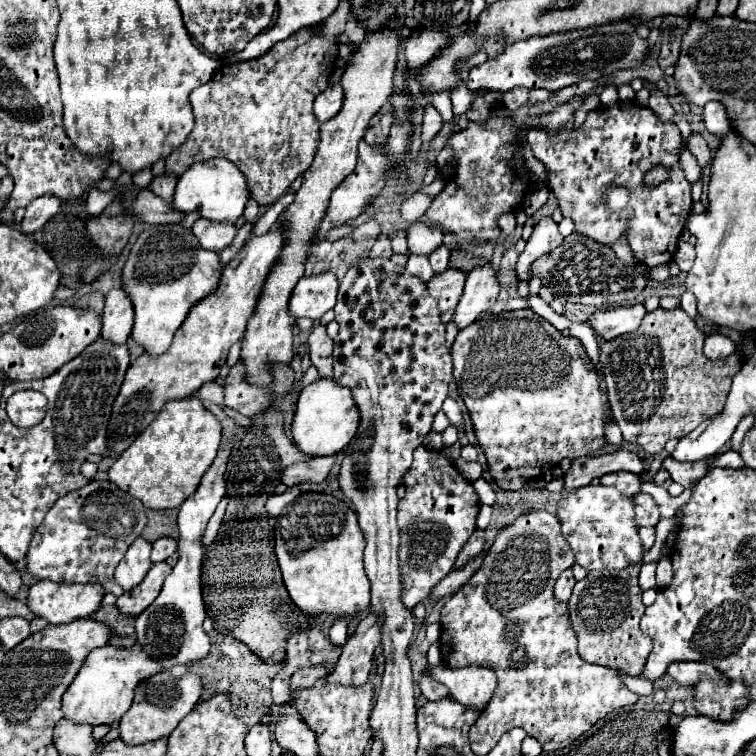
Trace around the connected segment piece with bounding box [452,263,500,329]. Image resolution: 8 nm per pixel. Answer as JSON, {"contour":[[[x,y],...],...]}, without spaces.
{"contour":[[[486,263],[486,265],[474,267],[468,273],[464,295],[456,305],[456,315],[452,319],[456,327],[464,329],[468,327],[468,323],[474,323],[476,319],[480,319],[482,313],[490,311],[498,299],[498,293],[500,293],[500,283],[492,265]]]}

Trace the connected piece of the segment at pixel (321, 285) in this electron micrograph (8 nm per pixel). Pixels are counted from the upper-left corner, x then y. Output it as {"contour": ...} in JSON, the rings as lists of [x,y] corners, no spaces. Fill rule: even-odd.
{"contour":[[[330,271],[302,277],[290,297],[290,315],[320,319],[328,309],[336,305],[336,295],[338,279]]]}

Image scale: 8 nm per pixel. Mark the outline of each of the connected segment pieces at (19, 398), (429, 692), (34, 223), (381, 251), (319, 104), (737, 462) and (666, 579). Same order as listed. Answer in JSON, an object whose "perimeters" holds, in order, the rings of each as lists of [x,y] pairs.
{"perimeters":[[[[20,391],[8,399],[6,409],[8,409],[10,421],[16,427],[34,427],[44,419],[48,411],[48,401],[42,393]]],[[[422,677],[422,679],[420,679],[420,689],[422,689],[422,695],[424,695],[428,701],[436,701],[436,699],[448,697],[448,689],[446,689],[442,683],[434,681],[432,677]]],[[[42,195],[40,199],[34,199],[26,207],[26,217],[18,225],[18,229],[22,233],[34,233],[40,227],[44,227],[44,223],[52,219],[58,211],[60,211],[60,199],[56,195]]],[[[380,235],[370,251],[370,257],[392,257],[392,245],[386,235]]],[[[340,83],[330,85],[326,91],[322,91],[316,101],[314,101],[314,115],[318,117],[320,123],[332,119],[338,111],[340,111],[340,103],[344,99],[344,89],[340,87]]],[[[734,449],[720,453],[714,461],[712,467],[732,467],[732,469],[744,469],[744,461],[738,457],[738,453]]],[[[662,557],[656,567],[656,583],[660,589],[664,589],[672,581],[672,563],[668,557]]]]}

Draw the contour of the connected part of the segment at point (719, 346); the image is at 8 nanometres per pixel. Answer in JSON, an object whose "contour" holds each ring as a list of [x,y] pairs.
{"contour":[[[720,333],[706,337],[704,355],[708,355],[708,359],[724,359],[734,351],[736,351],[736,345],[734,345],[734,341],[730,337],[720,335]]]}

